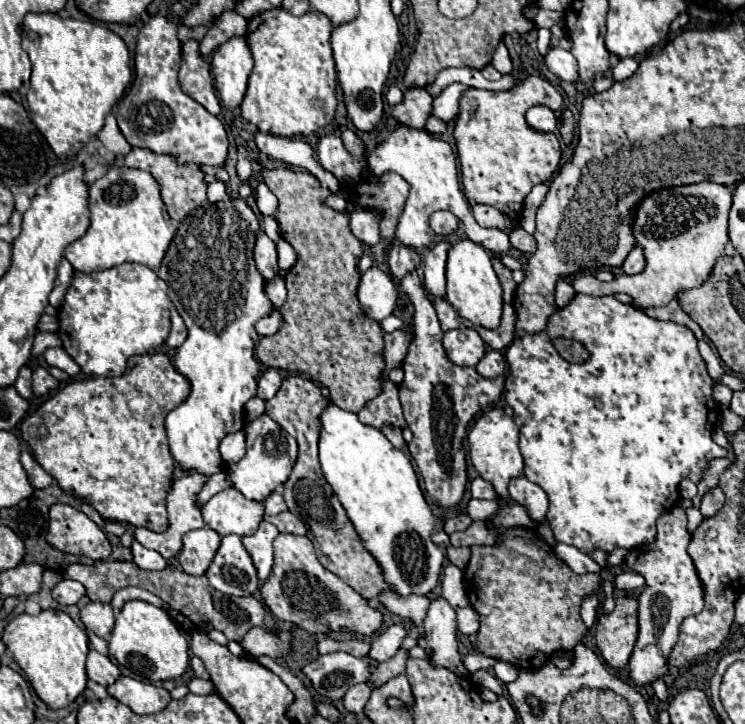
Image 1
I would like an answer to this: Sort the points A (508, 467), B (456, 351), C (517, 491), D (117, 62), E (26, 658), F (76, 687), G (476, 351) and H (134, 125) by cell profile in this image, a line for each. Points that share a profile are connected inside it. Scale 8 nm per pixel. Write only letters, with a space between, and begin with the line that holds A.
A
B G
C
D
E F
H

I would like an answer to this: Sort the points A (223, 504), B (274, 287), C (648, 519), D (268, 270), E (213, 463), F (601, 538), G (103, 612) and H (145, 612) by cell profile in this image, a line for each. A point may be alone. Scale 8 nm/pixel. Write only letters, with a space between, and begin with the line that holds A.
A
B
C F
D
E
G
H

